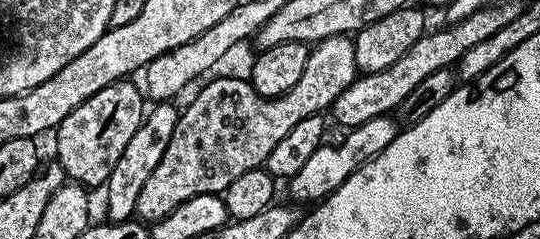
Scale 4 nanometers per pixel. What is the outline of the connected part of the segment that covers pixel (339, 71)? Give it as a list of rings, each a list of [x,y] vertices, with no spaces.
[[[333,35],[310,47],[308,65],[304,65],[300,81],[296,81],[296,85],[292,85],[292,89],[282,95],[270,99],[260,94],[253,83],[245,78],[214,79],[211,83],[204,84],[199,89],[198,96],[186,108],[181,108],[172,141],[168,141],[168,149],[164,149],[160,165],[152,169],[152,174],[136,201],[137,218],[142,221],[157,221],[168,217],[172,209],[184,205],[184,201],[192,197],[225,193],[228,185],[236,181],[236,177],[248,173],[248,169],[263,166],[268,153],[272,153],[272,149],[276,149],[276,145],[280,145],[280,141],[284,141],[284,137],[288,137],[288,133],[292,133],[292,129],[296,129],[296,125],[300,125],[304,117],[322,115],[325,107],[326,110],[333,108],[336,97],[340,97],[340,93],[344,93],[344,89],[348,89],[348,85],[352,85],[359,74],[353,38],[349,35]]]

